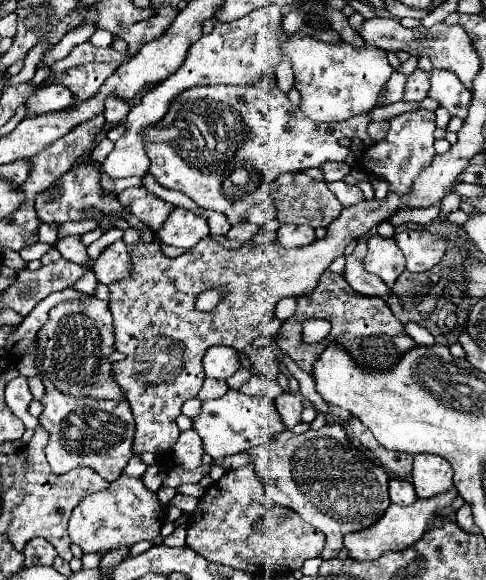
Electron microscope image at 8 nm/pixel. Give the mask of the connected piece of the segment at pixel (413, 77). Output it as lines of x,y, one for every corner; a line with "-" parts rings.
415,69
407,77
403,101
421,101
421,99
425,99
427,89
429,89
429,73
425,73
421,69

